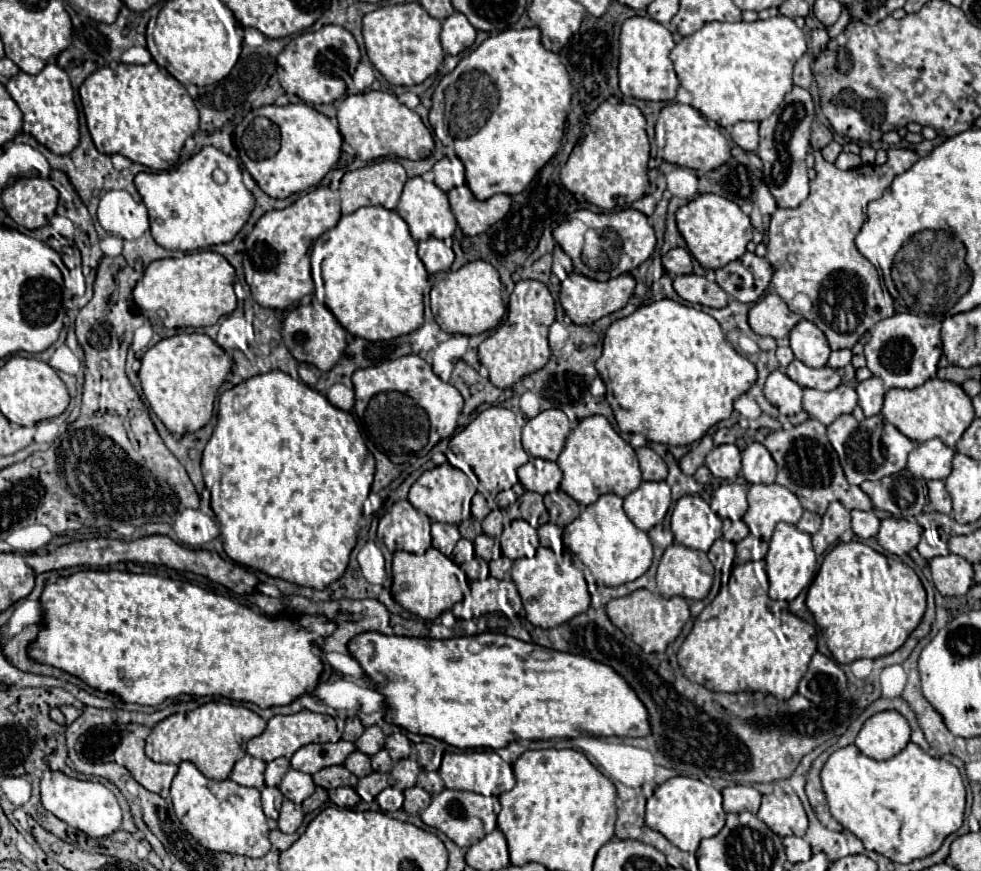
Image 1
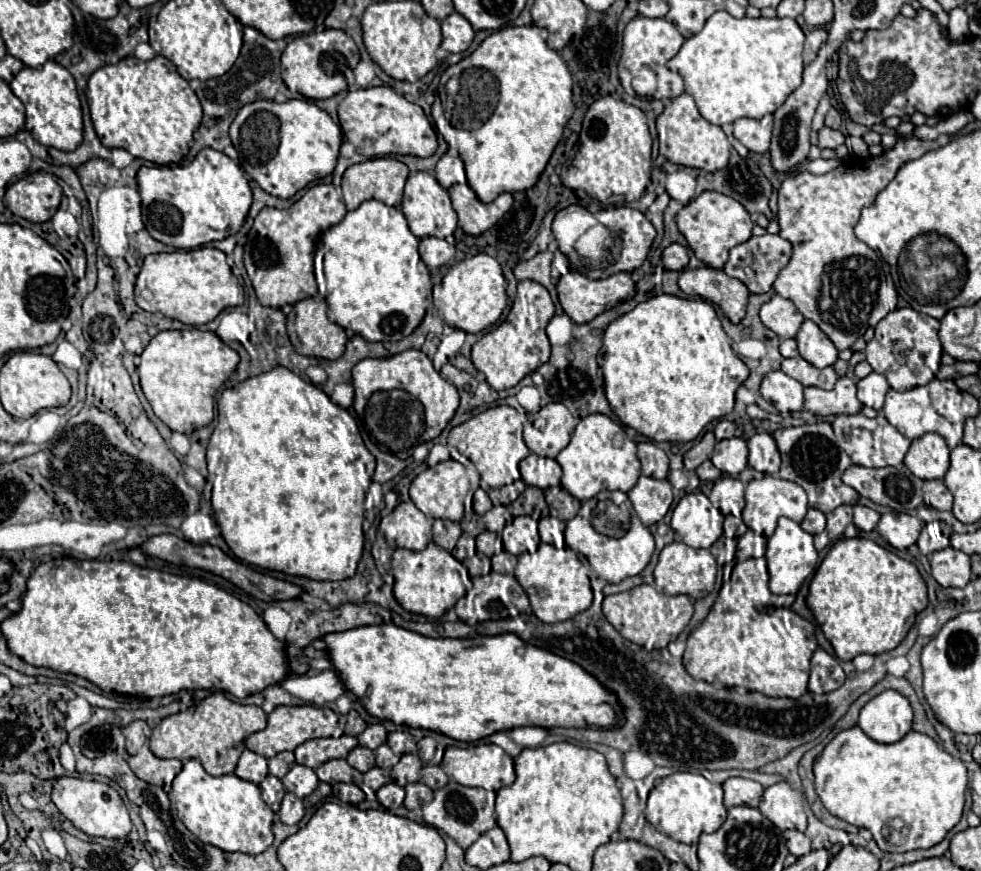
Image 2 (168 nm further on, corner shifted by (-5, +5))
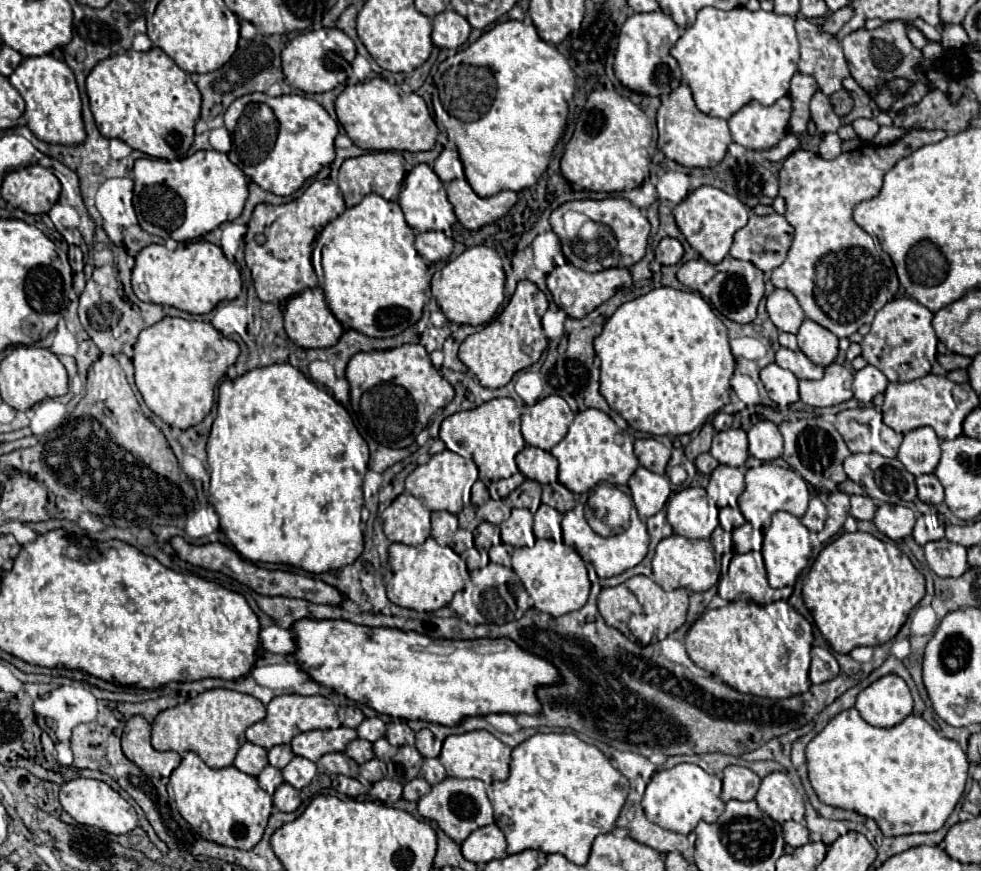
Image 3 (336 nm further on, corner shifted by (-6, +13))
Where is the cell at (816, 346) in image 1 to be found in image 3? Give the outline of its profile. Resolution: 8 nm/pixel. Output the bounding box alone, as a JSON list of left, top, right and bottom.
[797,319,839,367]

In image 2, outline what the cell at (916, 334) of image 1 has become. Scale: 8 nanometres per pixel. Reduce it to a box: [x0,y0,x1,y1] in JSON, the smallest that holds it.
[866,307,942,391]

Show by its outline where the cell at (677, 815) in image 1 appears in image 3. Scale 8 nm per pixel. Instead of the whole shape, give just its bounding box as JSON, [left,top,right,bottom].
[643,763,723,833]

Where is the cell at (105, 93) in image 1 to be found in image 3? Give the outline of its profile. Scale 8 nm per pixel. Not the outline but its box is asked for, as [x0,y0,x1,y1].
[86,47,201,159]

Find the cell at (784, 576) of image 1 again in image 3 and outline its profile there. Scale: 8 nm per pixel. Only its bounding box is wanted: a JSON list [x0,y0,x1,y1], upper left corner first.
[763,511,811,587]

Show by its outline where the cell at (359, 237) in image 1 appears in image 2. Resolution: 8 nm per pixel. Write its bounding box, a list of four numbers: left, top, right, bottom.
[322,201,432,341]

